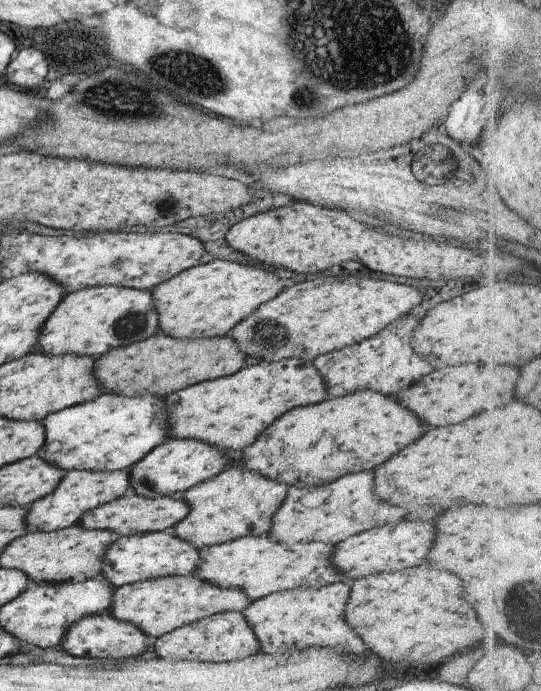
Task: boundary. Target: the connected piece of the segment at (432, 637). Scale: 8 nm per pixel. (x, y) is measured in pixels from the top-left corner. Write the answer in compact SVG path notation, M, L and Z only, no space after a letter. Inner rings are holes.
M426 562L414 568L405 568L402 572L371 574L349 583L351 592L344 618L348 626L366 642L366 648L380 656L384 662L406 662L413 670L422 671L444 662L452 654L462 653L464 648L477 646L484 636L488 636L488 632L484 632L478 622L478 614L462 600L462 580L450 572L434 570Z

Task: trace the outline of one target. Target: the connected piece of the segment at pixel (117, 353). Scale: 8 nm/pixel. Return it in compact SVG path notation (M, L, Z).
M162 332L134 344L113 348L94 358L92 376L104 393L127 397L151 395L164 398L193 384L236 374L244 366L246 356L227 334L224 337L199 339L176 338Z

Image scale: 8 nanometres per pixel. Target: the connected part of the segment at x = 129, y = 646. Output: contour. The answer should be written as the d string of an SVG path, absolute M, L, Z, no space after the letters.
M109 611L94 616L84 616L76 620L64 634L60 646L72 656L87 656L92 658L111 658L113 660L137 657L146 648L146 635L140 632L134 624L118 620Z

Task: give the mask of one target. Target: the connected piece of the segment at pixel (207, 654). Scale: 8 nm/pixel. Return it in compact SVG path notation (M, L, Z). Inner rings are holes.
M219 612L197 620L159 636L154 644L157 656L164 660L200 660L200 662L224 663L242 660L258 653L260 643L241 612Z

